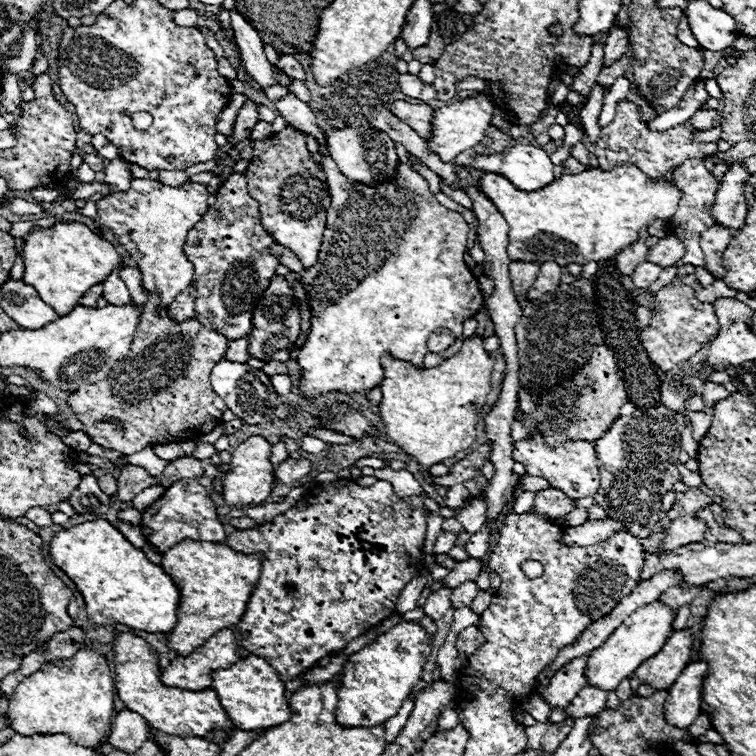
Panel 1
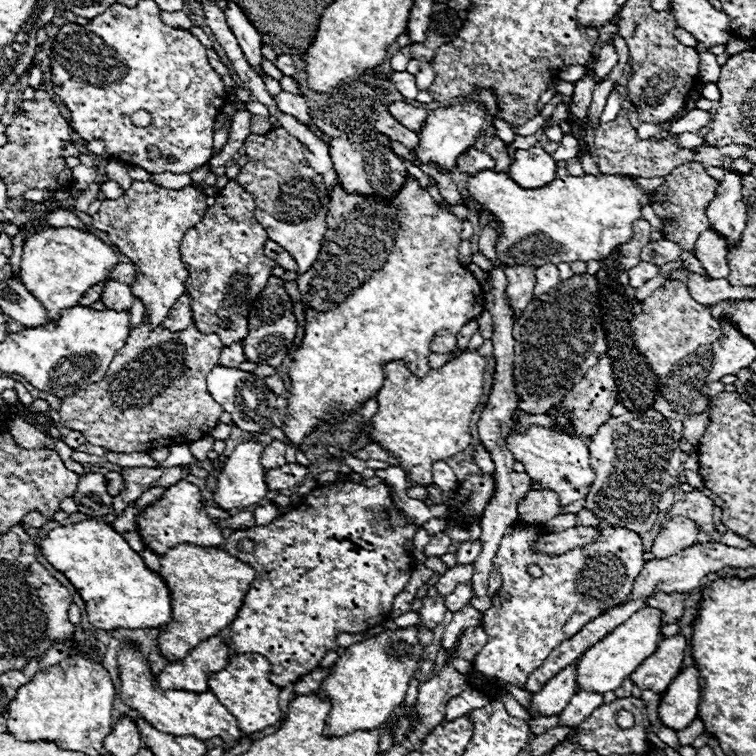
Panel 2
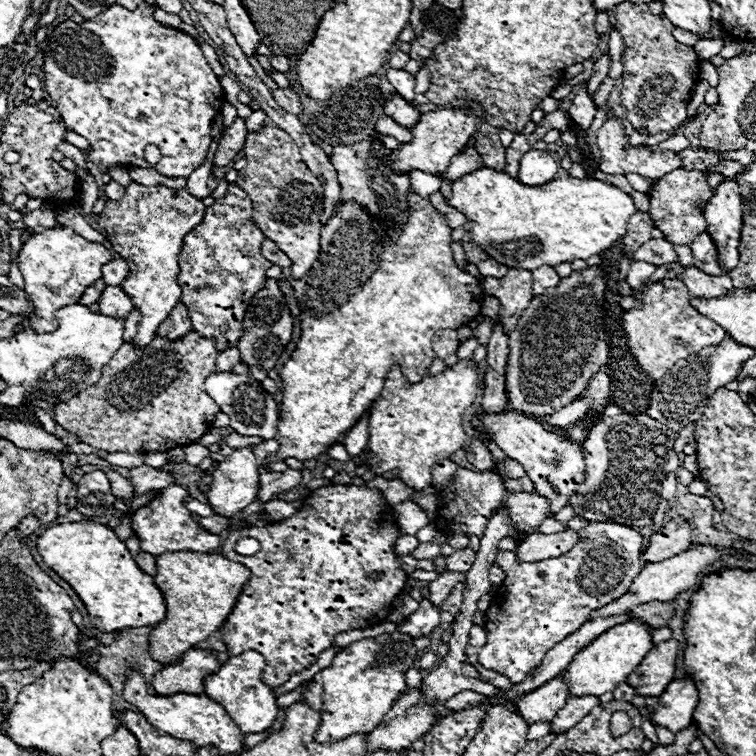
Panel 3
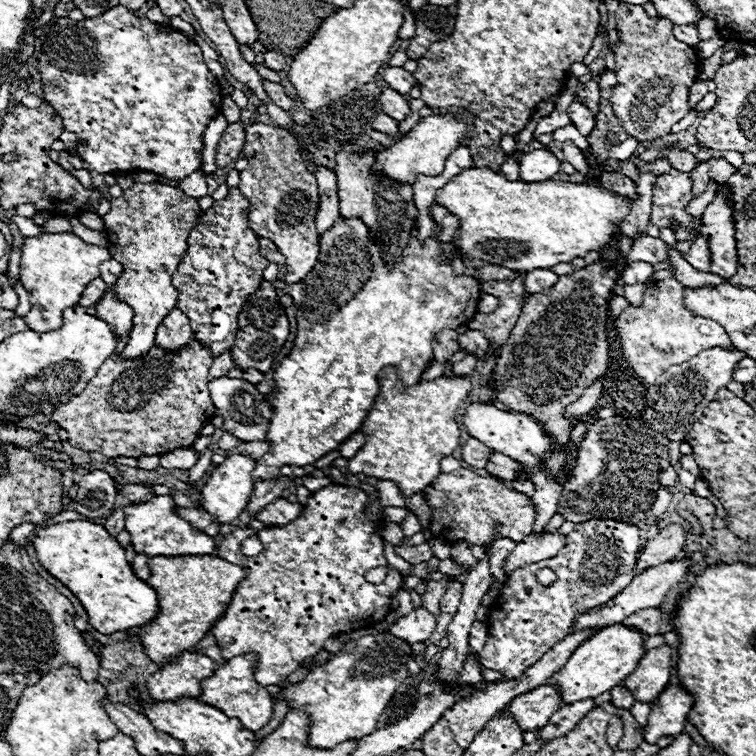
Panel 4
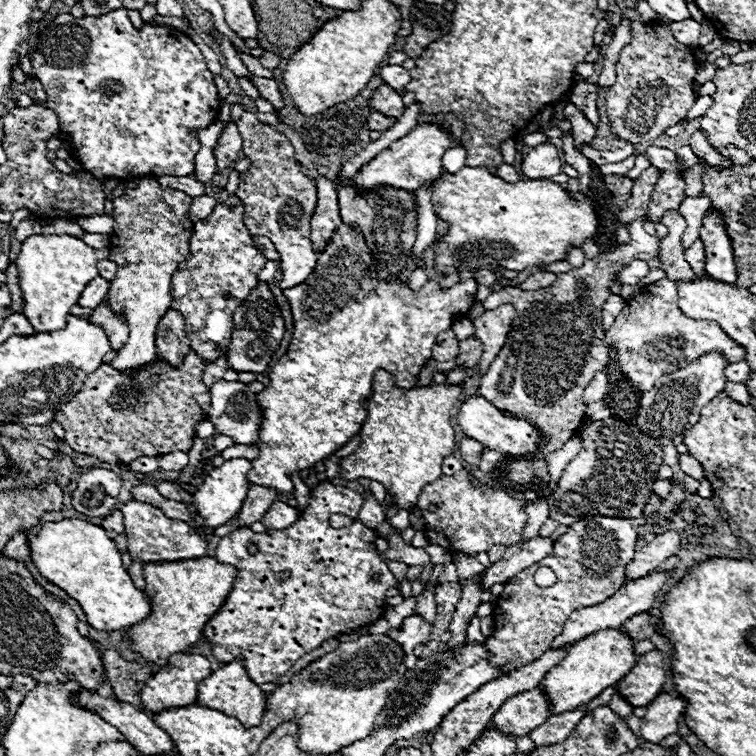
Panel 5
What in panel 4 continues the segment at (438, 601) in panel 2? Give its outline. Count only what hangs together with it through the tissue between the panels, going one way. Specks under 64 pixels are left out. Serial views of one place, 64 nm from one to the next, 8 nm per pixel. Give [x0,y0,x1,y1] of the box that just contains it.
[390,606,436,644]

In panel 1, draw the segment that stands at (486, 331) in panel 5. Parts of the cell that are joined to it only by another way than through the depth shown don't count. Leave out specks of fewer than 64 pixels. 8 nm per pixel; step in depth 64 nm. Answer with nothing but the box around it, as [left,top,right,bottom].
[510,262,540,302]

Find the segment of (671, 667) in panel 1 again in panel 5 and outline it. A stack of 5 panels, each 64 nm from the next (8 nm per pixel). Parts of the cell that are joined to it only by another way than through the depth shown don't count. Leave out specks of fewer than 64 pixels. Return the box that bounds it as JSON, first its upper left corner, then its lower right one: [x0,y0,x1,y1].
[616,650,666,706]

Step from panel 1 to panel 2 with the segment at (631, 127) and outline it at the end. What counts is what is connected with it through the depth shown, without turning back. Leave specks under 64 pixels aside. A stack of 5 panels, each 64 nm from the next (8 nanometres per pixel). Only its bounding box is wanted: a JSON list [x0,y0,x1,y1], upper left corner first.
[596,110,694,178]

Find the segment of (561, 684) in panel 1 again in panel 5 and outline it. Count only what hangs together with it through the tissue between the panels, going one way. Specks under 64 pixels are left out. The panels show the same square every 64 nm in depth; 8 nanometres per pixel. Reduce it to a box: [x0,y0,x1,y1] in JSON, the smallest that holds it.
[490,688,548,736]

